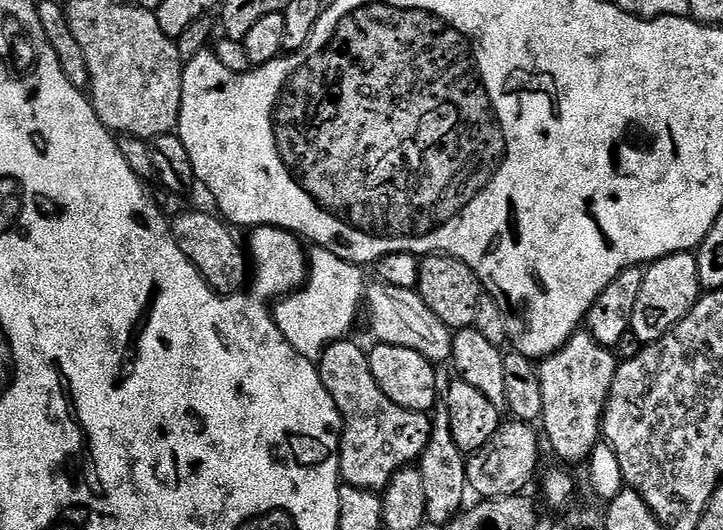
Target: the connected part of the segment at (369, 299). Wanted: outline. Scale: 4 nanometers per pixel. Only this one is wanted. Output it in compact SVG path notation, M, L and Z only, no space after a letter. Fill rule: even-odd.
M383 282L367 285L366 308L372 311L372 332L381 344L390 346L406 346L406 350L418 350L433 364L440 366L442 362L452 359L453 333L436 317L434 310L426 306L419 291L402 290L398 286L390 286Z

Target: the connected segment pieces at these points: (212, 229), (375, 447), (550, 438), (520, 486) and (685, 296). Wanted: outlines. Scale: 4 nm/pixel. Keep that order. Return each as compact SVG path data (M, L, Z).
M184 212L177 220L171 221L172 237L178 242L178 250L198 270L201 278L217 296L235 296L245 287L250 276L250 264L246 252L240 249L233 229L219 215L208 212Z
M345 338L333 342L318 359L322 382L344 419L344 430L340 433L340 475L345 485L382 490L393 472L419 461L426 442L430 442L433 417L390 402L378 382L374 382L374 374L370 374L368 352L350 341Z
M577 330L557 352L539 361L542 432L547 447L549 444L557 458L568 464L587 461L596 444L601 443L604 407L618 367L616 354L613 349L598 343L586 330Z
M515 418L501 423L500 428L478 451L468 456L468 488L477 492L477 497L493 500L503 496L519 496L536 476L540 464L542 436L533 425Z
M692 252L670 254L666 258L647 265L642 291L634 302L631 335L640 339L641 345L652 344L660 340L699 302L702 295L698 278L698 262Z

